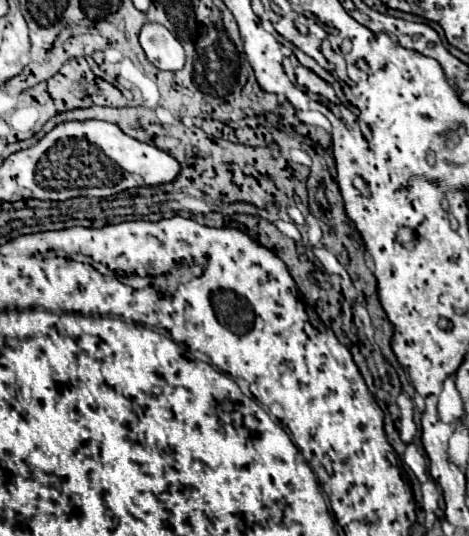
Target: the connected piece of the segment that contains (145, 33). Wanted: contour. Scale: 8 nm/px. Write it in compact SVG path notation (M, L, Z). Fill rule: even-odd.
M146 22L140 30L140 46L148 60L160 70L180 70L184 66L182 44L162 24Z

